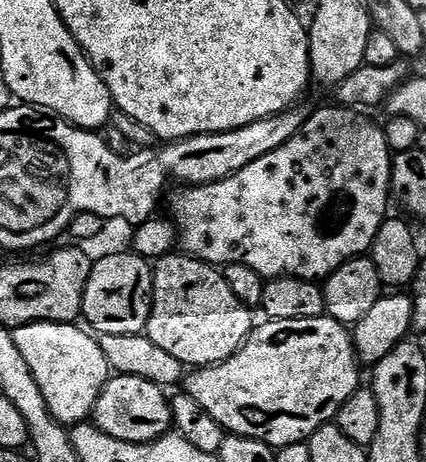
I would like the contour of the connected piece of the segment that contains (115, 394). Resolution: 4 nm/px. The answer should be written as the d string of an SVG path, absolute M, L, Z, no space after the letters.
M134 375L109 377L95 404L92 422L112 438L128 444L149 444L167 435L172 428L172 406L165 389Z

